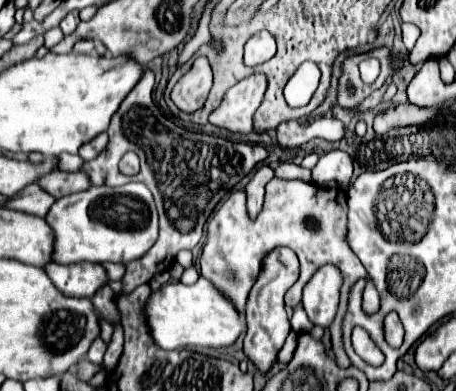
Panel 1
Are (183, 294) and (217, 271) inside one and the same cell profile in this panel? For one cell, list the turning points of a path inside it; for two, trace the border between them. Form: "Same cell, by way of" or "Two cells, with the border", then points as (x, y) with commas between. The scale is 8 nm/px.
Two cells, with the border (201, 276), (213, 282), (215, 288), (225, 293), (226, 297), (229, 297), (230, 301), (234, 302), (235, 308), (244, 313)

